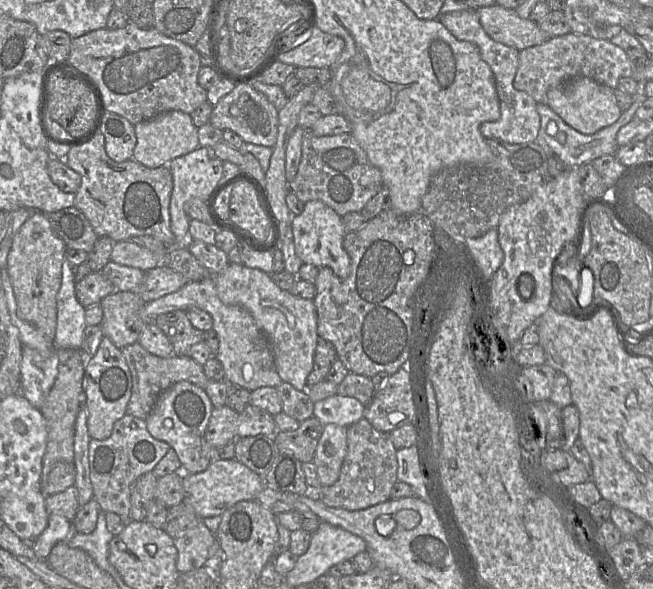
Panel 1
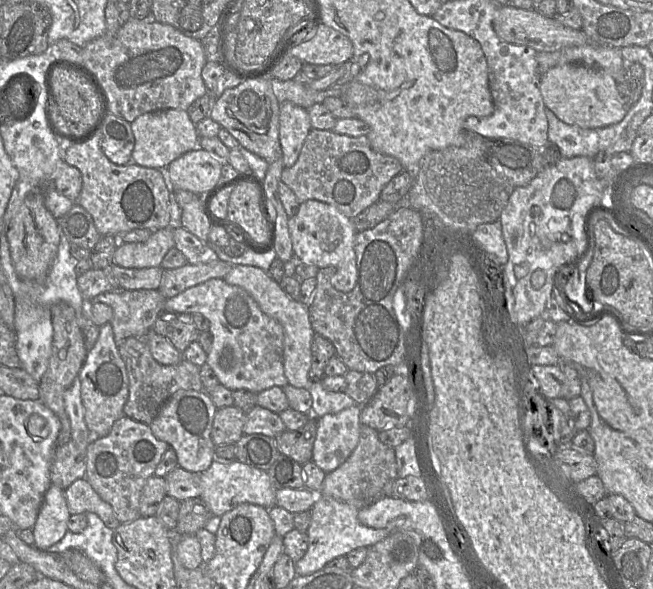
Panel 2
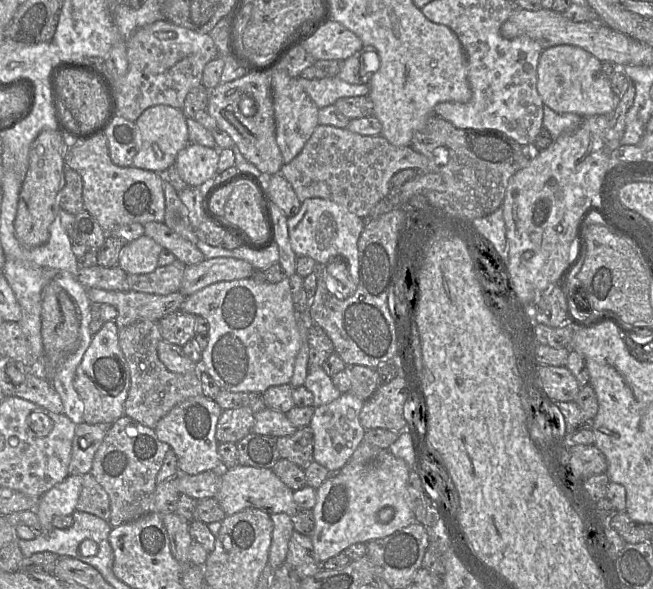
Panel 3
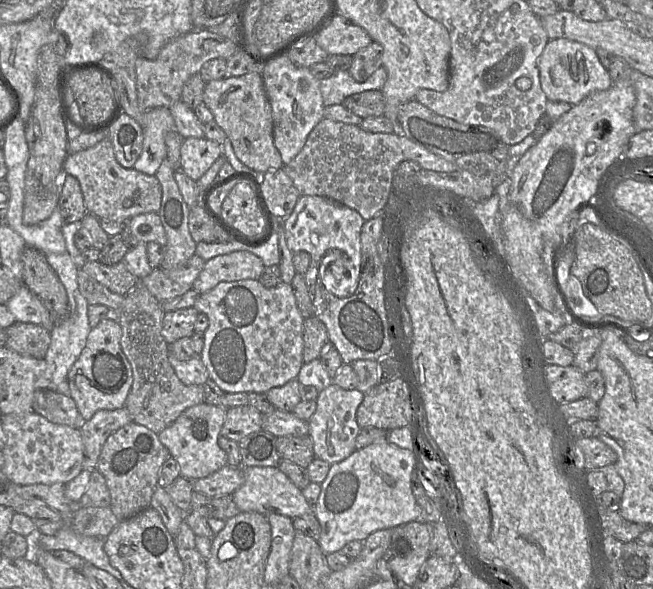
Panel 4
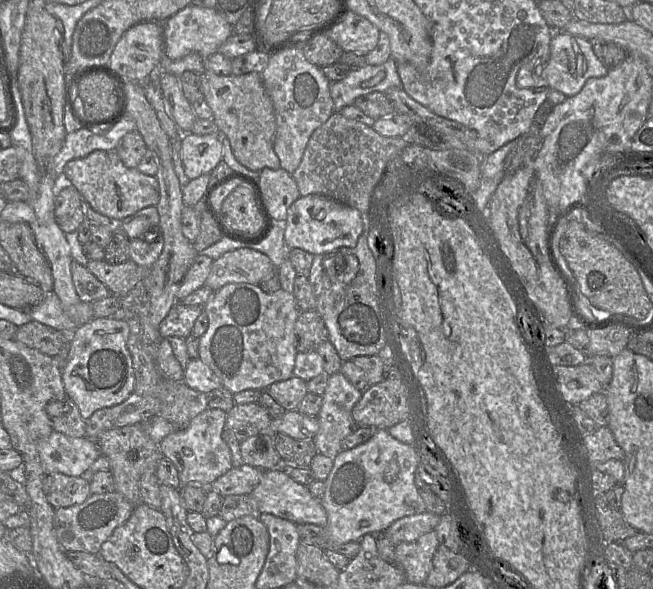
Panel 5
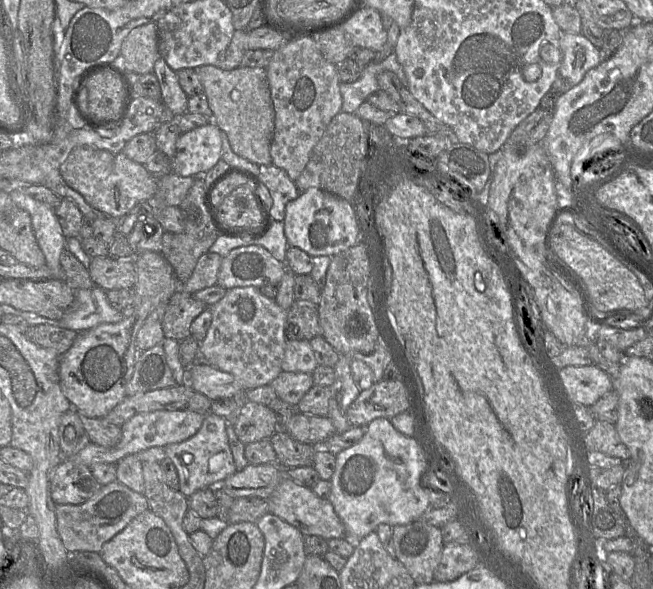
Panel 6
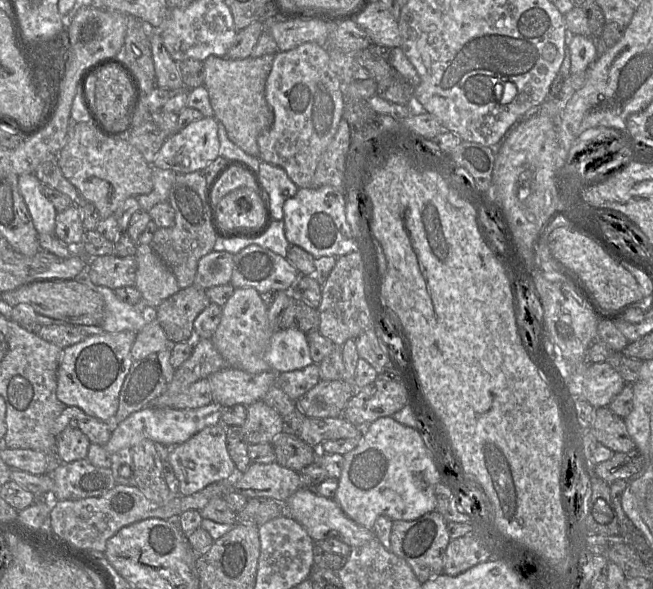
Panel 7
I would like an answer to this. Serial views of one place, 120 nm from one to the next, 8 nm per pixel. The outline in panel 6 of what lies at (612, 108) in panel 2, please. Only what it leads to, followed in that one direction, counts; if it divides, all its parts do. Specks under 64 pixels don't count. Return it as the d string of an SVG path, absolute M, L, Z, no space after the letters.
M561 30L559 45L562 61L558 75L571 86L579 84L590 69L603 61L600 50L582 33L574 34Z

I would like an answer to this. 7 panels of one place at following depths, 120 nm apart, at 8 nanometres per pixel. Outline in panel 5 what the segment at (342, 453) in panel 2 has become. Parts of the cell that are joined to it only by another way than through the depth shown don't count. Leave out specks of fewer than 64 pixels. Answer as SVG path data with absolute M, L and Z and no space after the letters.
M341 372L330 375L327 387L322 395L322 406L317 415L319 429L313 438L318 453L335 458L342 451L342 440L358 428L352 418L352 409L361 399L362 392L355 388Z

